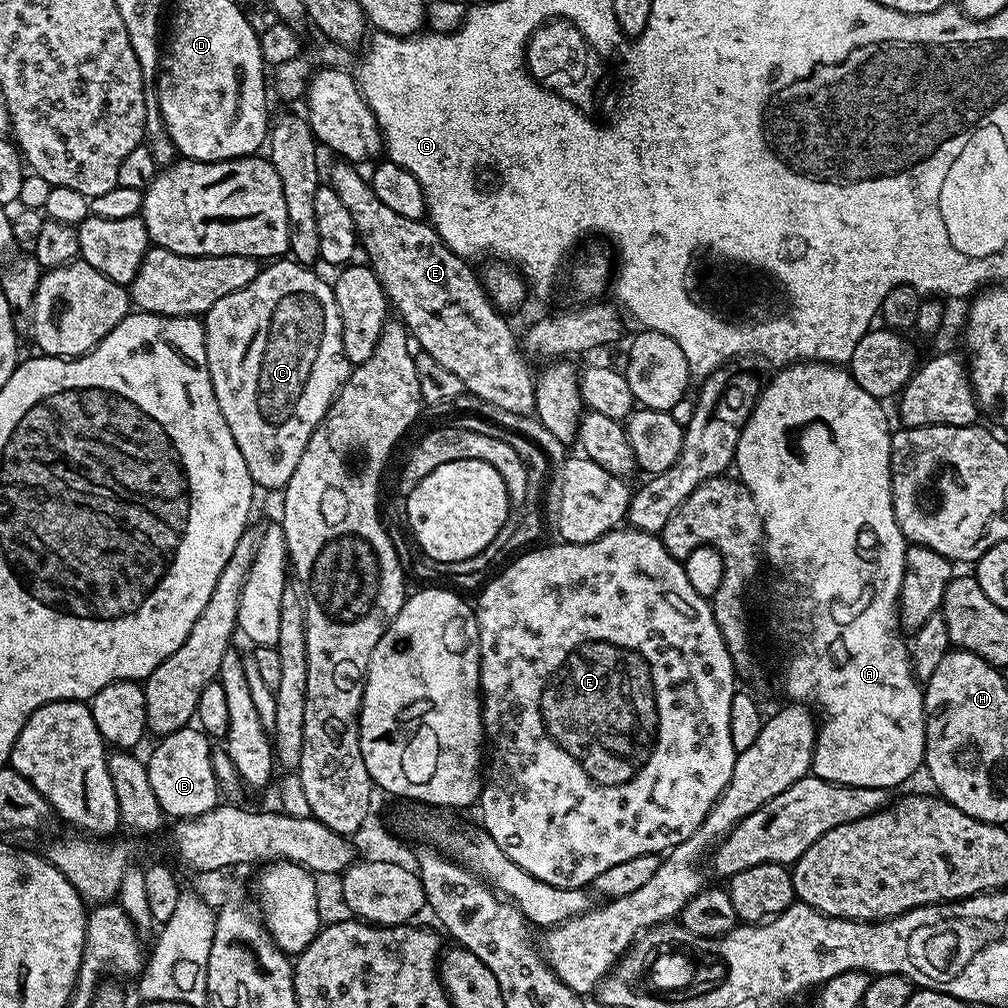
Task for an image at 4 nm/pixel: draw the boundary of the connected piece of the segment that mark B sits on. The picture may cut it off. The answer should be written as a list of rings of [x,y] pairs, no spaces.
[[[189,726],[174,730],[174,734],[163,737],[149,756],[146,767],[150,786],[162,806],[165,817],[176,820],[191,820],[216,807],[216,768],[212,765],[212,744],[209,736],[199,727]]]

